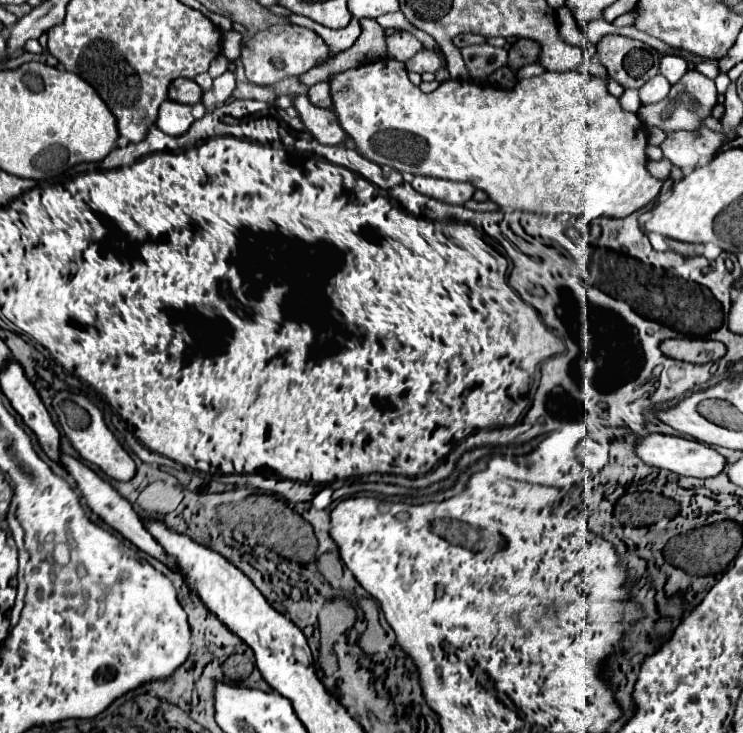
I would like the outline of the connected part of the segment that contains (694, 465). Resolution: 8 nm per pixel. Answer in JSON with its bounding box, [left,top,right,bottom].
[634,433,726,477]

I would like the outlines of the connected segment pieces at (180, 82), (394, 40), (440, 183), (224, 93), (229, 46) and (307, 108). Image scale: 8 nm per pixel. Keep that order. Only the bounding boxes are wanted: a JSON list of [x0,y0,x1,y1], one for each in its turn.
[[168,79,202,105],[386,33,422,63],[412,177,474,205],[202,71,236,111],[222,31,242,61],[294,95,348,145]]

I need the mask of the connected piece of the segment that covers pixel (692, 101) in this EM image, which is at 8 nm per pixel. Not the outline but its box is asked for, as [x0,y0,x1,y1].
[638,69,718,131]

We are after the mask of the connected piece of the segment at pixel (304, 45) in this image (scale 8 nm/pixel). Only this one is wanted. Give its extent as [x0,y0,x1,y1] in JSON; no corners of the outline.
[242,25,332,85]

